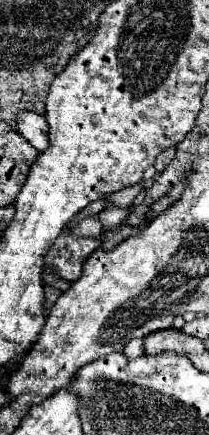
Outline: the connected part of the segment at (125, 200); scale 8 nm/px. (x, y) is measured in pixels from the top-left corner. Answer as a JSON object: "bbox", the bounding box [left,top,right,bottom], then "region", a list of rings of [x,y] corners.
{"bbox":[108,182,142,208],"region":[[[142,182],[140,184],[134,184],[134,186],[128,186],[120,192],[114,192],[114,194],[108,194],[108,200],[114,204],[114,206],[120,206],[120,208],[128,208],[132,206],[134,198],[138,196],[138,192],[142,190]]]}

